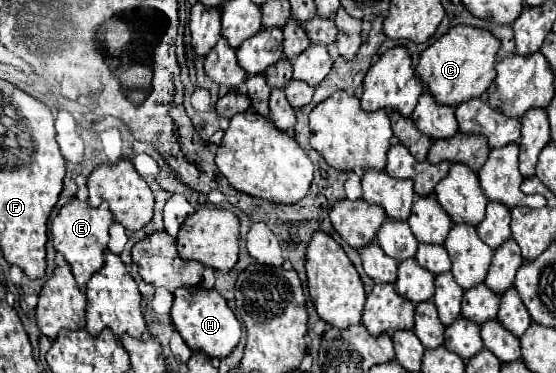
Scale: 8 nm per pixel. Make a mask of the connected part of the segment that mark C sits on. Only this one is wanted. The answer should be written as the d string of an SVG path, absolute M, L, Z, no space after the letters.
M456 25L448 29L436 43L432 43L418 61L418 75L432 95L438 95L440 103L460 105L472 97L480 97L488 91L496 77L496 55L500 51L500 39L488 29L476 29L472 25Z

